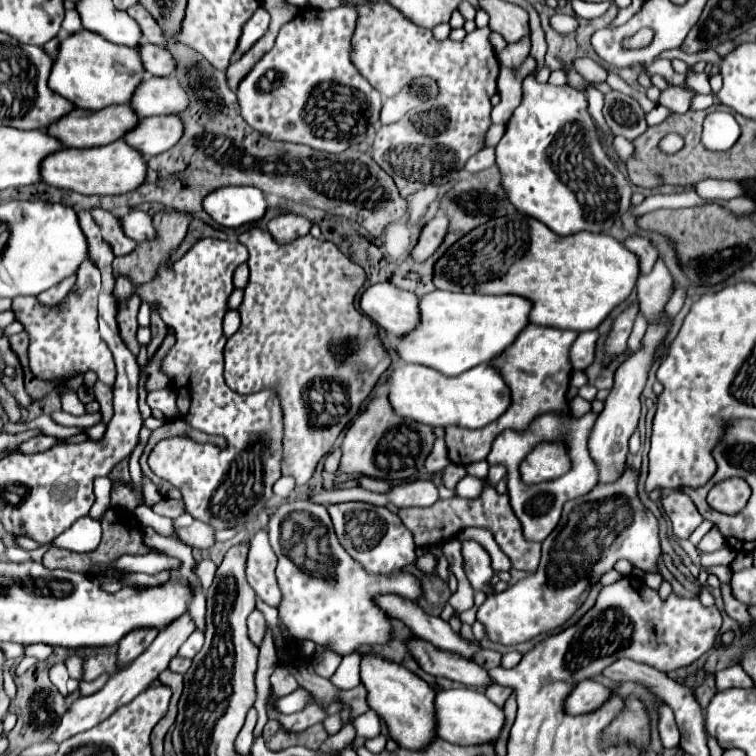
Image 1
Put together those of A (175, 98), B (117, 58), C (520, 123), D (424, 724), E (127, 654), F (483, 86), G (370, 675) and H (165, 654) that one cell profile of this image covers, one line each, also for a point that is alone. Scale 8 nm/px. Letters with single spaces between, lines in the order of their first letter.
A
B
C
D G
E
F
H

